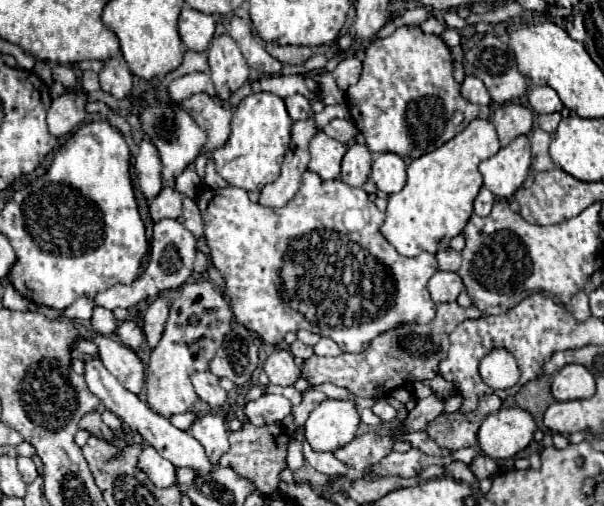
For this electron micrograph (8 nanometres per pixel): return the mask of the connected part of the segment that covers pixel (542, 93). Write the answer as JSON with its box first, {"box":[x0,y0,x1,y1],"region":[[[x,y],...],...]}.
{"box":[528,86,564,114],"region":[[[532,86],[528,92],[530,98],[530,108],[536,114],[550,114],[550,112],[560,112],[564,108],[562,100],[550,86]]]}

